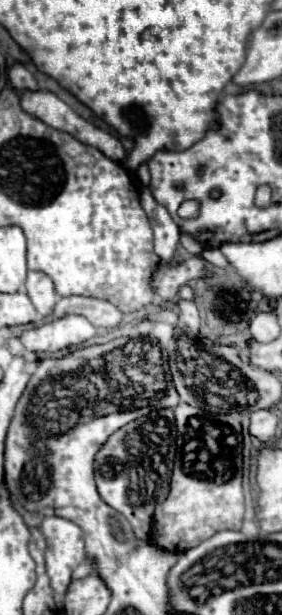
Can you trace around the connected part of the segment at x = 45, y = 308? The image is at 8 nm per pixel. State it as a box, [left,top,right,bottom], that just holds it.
[27,272,59,316]

